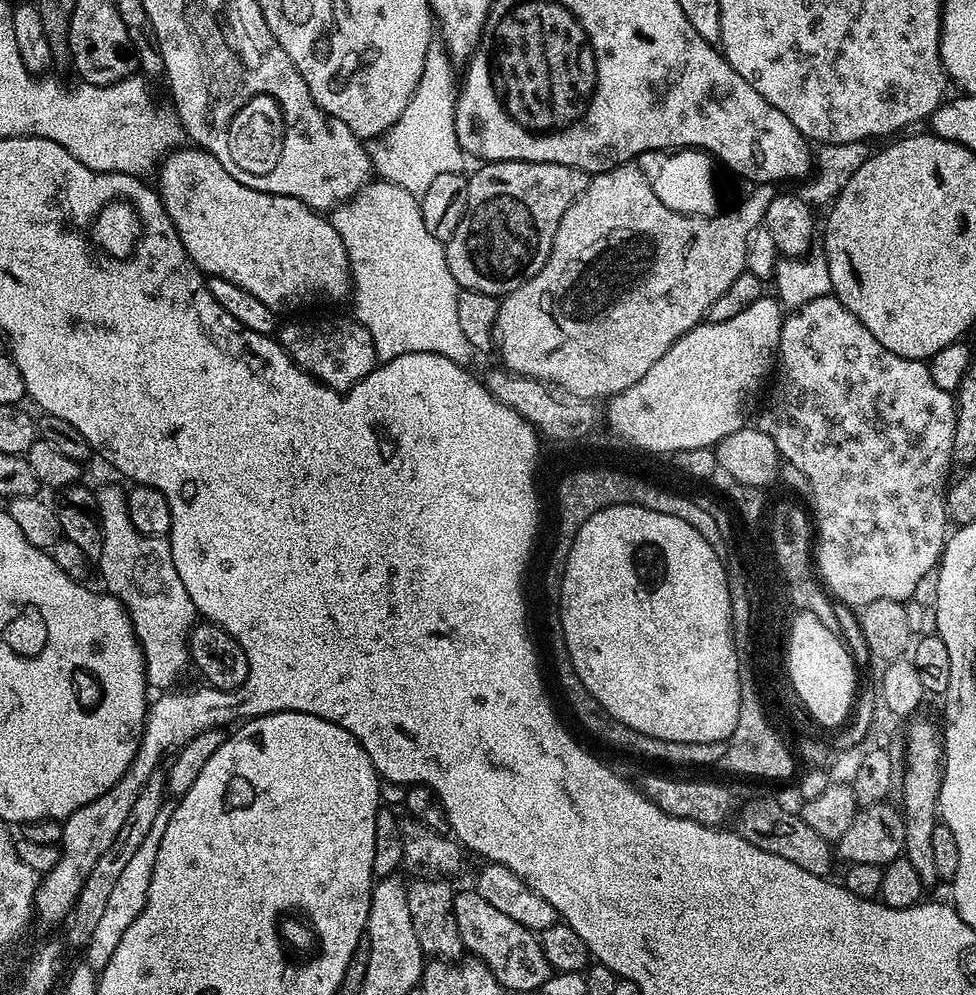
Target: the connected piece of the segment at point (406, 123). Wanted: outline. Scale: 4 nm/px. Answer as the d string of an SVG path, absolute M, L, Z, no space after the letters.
M433 42L426 50L422 78L418 78L418 86L410 102L406 102L406 110L397 124L375 141L376 149L371 149L371 161L383 179L402 186L407 192L423 194L430 187L430 182L438 178L438 174L465 171L466 153L460 147L456 133L457 95L457 69L443 43Z

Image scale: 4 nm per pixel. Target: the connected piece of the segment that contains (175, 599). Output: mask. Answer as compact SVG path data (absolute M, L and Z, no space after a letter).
M112 484L102 485L100 493L96 496L96 508L102 530L102 554L98 567L100 567L100 576L104 579L103 587L128 611L140 649L144 651L144 676L148 680L149 689L171 689L172 683L183 674L184 667L189 667L188 638L198 620L194 602L190 602L190 594L186 594L186 586L182 586L182 578L178 578L178 570L174 570L172 547L168 545L165 537L144 536L134 527L128 513L125 489L115 488Z

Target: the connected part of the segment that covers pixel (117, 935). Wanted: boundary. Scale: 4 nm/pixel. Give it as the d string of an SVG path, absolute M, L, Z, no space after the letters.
M165 806L158 810L158 818L154 818L154 826L146 833L146 838L138 850L130 858L129 864L124 867L122 874L118 878L114 891L110 893L110 899L106 902L106 910L102 913L102 919L98 921L98 926L92 935L92 941L86 945L86 963L89 968L99 970L110 962L110 954L114 954L114 946L122 939L122 934L126 934L126 926L142 914L146 906L146 898L150 894L150 878L154 875L154 861L158 858L158 846L162 846L162 834L166 834L166 826L170 826L172 808Z

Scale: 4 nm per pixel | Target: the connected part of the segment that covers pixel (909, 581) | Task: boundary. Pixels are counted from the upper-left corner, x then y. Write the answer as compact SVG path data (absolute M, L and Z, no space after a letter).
M832 294L814 298L785 315L774 380L775 376L776 385L768 396L768 405L758 420L758 427L772 439L783 463L790 463L806 474L810 484L811 511L814 513L814 564L819 579L835 599L849 601L853 610L865 608L870 602L878 602L878 598L911 601L910 598L919 590L920 583L927 578L928 571L930 576L939 565L940 553L944 551L946 533L950 528L946 481L949 479L948 467L954 464L956 450L956 402L953 393L941 390L935 384L925 361L902 358L886 350L886 346L882 346L882 342L878 342L878 338L874 338L874 334L870 334L870 330L866 330L866 326L862 326L862 322L854 318L854 314L850 314L850 310L846 310L846 306L842 306L842 302Z

